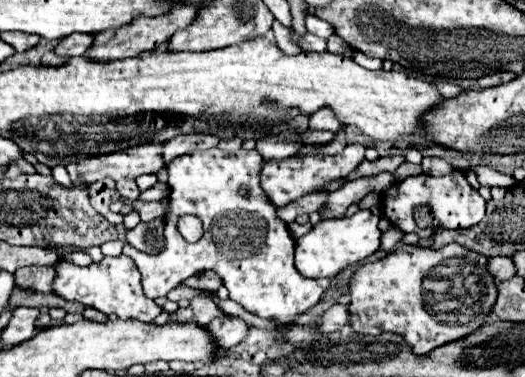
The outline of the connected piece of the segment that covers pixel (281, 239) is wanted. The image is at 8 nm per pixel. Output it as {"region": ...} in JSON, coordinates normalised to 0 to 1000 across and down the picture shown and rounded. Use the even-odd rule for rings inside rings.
{"region":[[[417,393],[390,403],[371,398],[318,435],[326,562],[314,573],[314,658],[299,679],[284,679],[244,645],[234,655],[234,674],[246,679],[269,721],[276,785],[318,785],[360,732],[406,716],[421,732],[436,790],[497,844],[558,849],[611,796],[615,764],[604,743],[581,743],[558,711],[562,637],[547,594],[528,573],[528,546],[493,488],[497,446],[501,419],[490,398],[440,414]],[[349,568],[379,573],[387,589],[387,626],[371,647],[360,647],[337,610],[337,584]]]}

